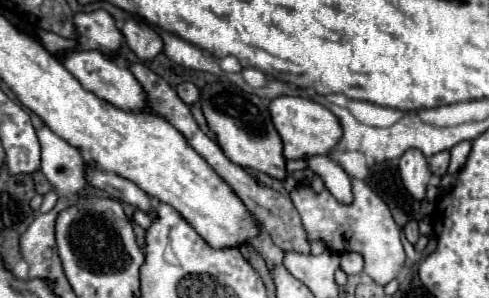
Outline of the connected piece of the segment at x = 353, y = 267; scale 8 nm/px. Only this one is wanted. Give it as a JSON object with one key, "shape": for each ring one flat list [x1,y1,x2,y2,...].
{"shape":[[344,253,342,261,340,261,340,269,346,275,358,275,364,267,364,259,358,253]]}

